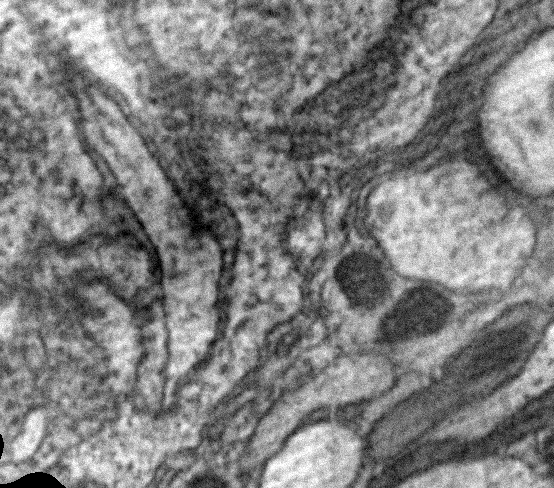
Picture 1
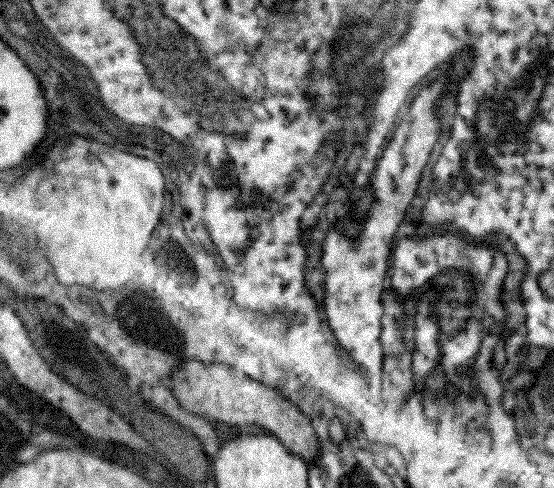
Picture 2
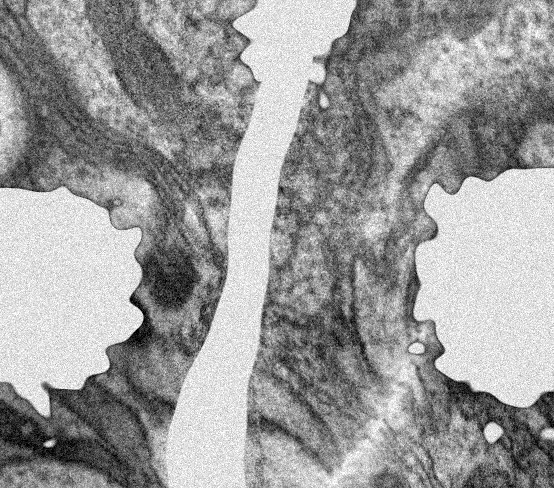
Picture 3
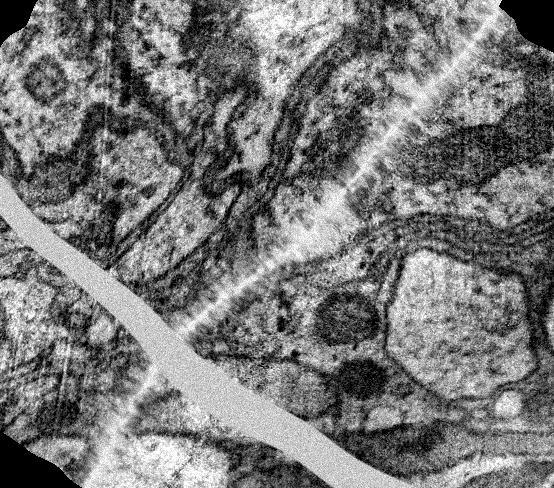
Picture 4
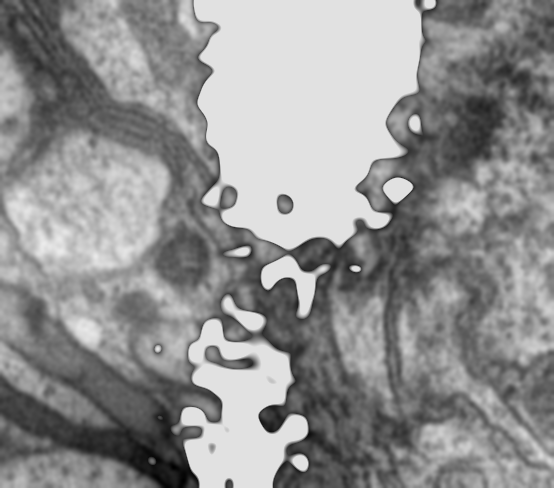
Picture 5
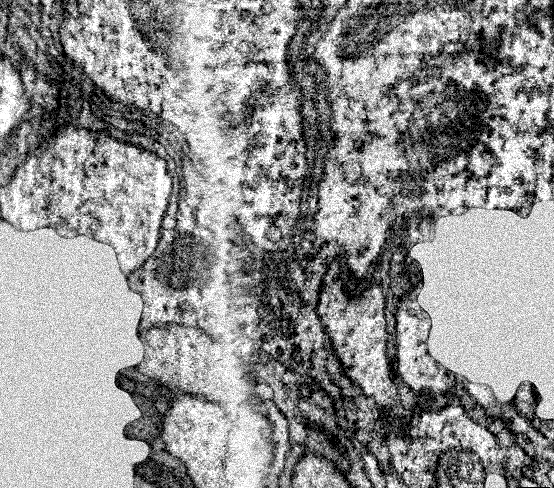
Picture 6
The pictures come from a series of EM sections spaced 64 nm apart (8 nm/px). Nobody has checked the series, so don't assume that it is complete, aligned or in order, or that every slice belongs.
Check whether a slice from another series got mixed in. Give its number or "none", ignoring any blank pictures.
none

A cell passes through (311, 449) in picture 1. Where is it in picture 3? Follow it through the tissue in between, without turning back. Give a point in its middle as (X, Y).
(268, 468)

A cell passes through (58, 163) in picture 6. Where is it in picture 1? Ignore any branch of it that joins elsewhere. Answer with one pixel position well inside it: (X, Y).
(446, 225)

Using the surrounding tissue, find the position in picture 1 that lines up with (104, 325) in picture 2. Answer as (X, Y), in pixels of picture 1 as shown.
(463, 321)

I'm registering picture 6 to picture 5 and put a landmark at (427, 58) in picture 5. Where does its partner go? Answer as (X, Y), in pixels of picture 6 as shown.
(426, 49)

